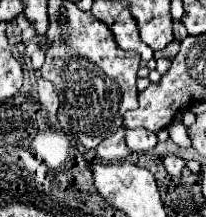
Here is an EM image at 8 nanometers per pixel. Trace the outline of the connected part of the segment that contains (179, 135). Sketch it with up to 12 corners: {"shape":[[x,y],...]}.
{"shape":[[184,125],[168,127],[170,139],[180,147],[190,147]]}

